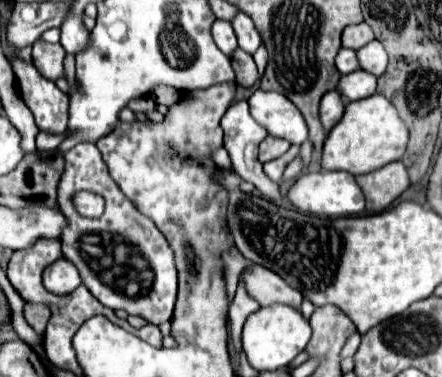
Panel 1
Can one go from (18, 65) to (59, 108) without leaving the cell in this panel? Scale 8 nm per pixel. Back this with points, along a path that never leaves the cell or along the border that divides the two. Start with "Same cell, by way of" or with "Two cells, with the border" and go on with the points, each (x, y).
Same cell, by way of (44, 95), (56, 104)

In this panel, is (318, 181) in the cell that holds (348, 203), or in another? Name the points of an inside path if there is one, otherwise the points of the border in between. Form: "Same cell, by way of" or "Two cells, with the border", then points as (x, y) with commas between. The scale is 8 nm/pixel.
Same cell, by way of (333, 194)

